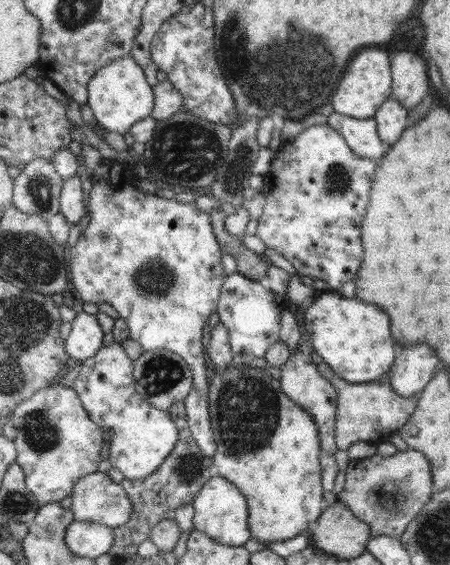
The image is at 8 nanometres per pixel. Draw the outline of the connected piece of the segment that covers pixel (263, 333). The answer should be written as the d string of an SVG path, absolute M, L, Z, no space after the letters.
M237 271L226 275L226 279L220 290L217 313L219 314L219 321L228 329L230 347L234 355L241 355L245 360L265 357L268 348L279 340L280 312L281 310L278 308L276 296L274 296L271 290L264 288L260 284L260 281L257 282L251 278L247 278L244 274L238 273Z

